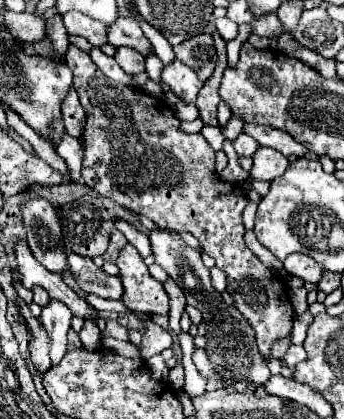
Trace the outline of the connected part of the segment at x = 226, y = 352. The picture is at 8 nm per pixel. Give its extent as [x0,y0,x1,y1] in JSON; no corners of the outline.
[149,227,271,385]

